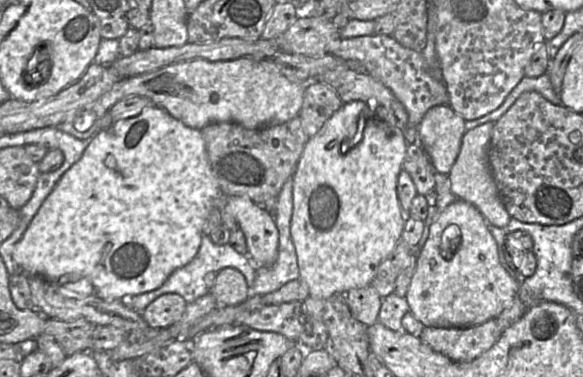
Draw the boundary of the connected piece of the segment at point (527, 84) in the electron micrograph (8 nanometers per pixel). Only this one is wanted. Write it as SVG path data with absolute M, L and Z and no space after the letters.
M548 73L539 77L524 76L508 94L504 102L493 112L474 120L466 120L465 129L469 131L486 122L496 122L515 103L518 97L527 91L536 91L554 105L561 104L559 94L554 90Z

